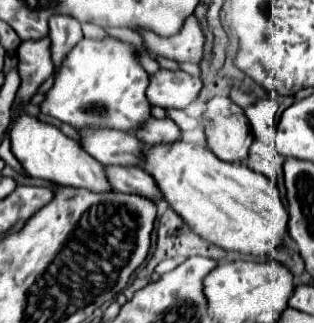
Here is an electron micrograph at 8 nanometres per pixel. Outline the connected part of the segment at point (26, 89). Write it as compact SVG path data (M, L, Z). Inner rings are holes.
M28 39L22 41L20 47L16 49L18 57L18 73L20 73L20 89L16 95L16 101L28 101L38 85L46 81L54 73L54 63L52 63L52 53L50 53L50 39Z

